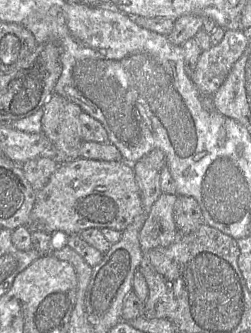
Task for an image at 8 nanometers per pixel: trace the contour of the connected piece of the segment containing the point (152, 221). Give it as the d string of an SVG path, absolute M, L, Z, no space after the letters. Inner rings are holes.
M161 193L153 204L139 233L143 254L154 248L171 245L180 234L174 221L174 206L177 199L177 194Z

